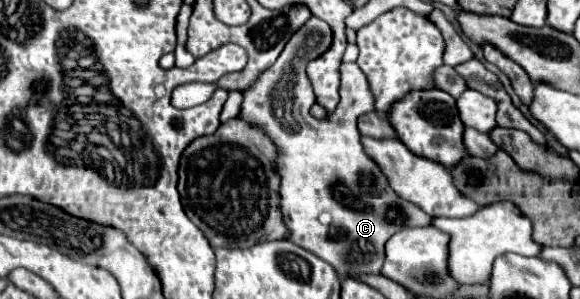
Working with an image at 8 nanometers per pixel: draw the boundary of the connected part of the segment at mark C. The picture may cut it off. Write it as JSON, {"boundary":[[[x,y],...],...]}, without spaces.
{"boundary":[[[313,16],[287,42],[291,50],[281,54],[271,68],[261,72],[259,78],[243,90],[243,104],[239,92],[229,92],[221,110],[221,122],[239,114],[237,118],[259,128],[275,142],[275,162],[281,178],[281,216],[289,230],[287,240],[331,264],[339,278],[379,274],[385,260],[383,246],[389,236],[407,226],[429,226],[431,216],[419,206],[399,198],[379,166],[367,158],[361,148],[357,116],[375,110],[375,96],[357,64],[341,66],[341,100],[337,108],[325,118],[311,116],[315,94],[307,80],[305,66],[309,60],[321,56],[317,42],[323,40],[323,36],[319,38],[317,32],[329,32],[329,24]]]}

